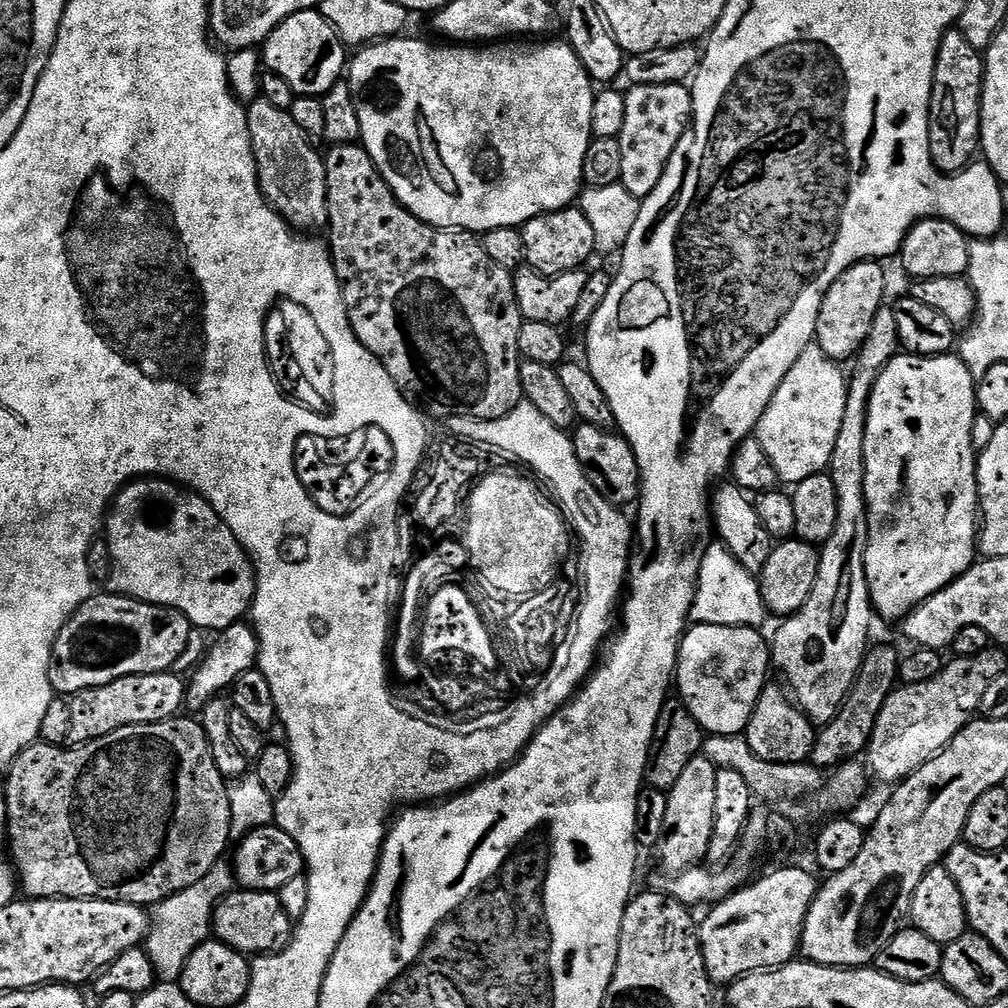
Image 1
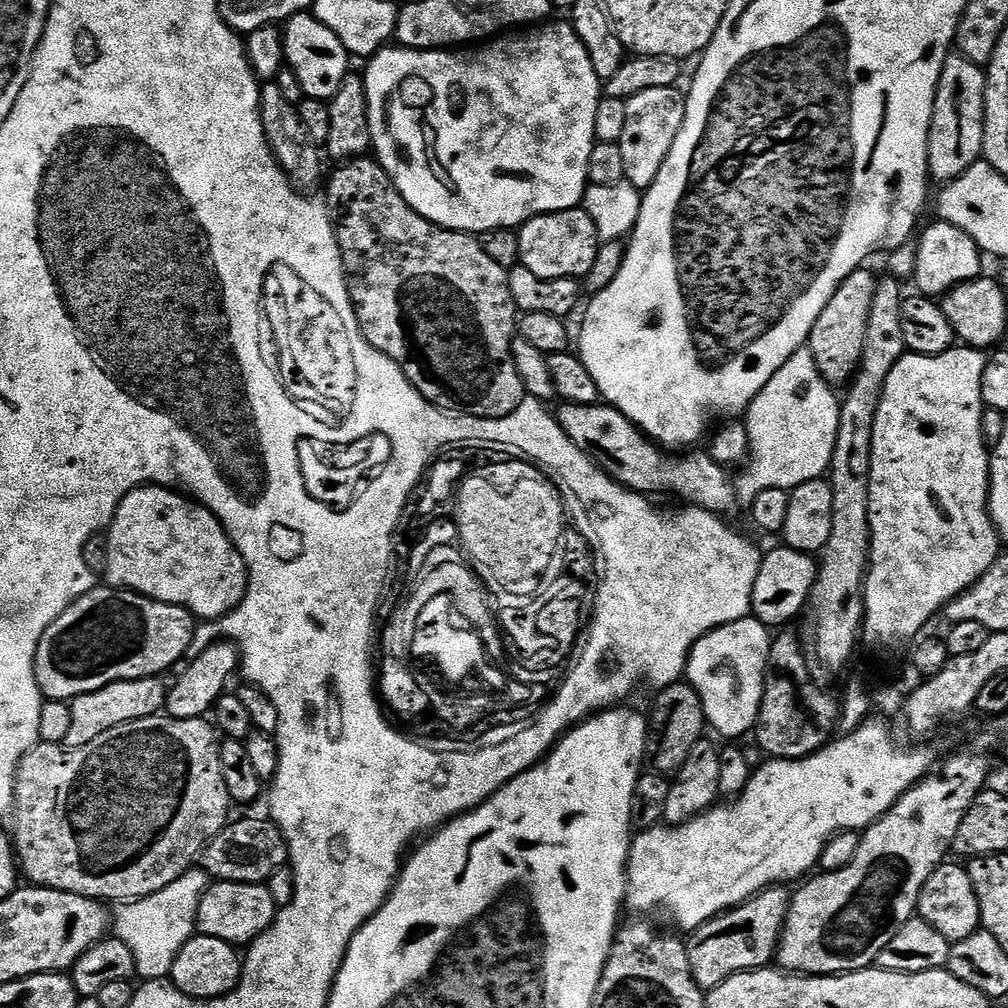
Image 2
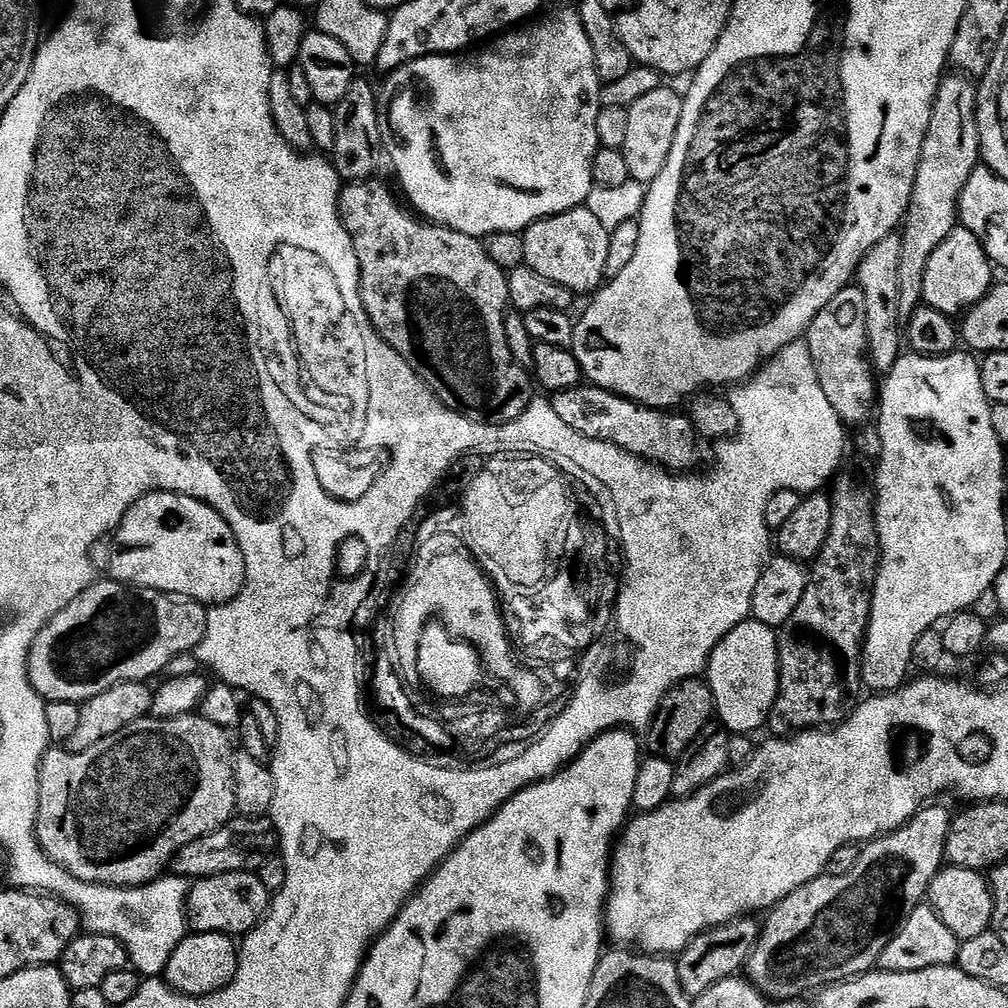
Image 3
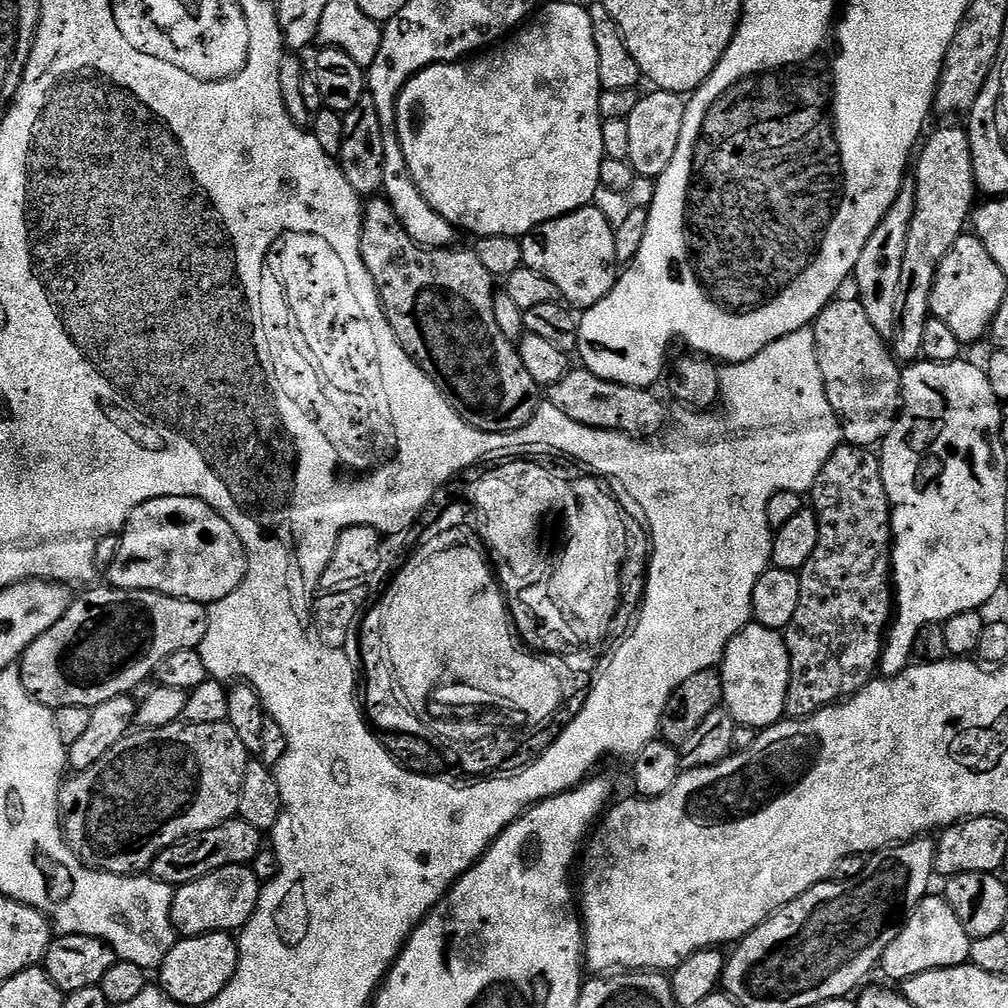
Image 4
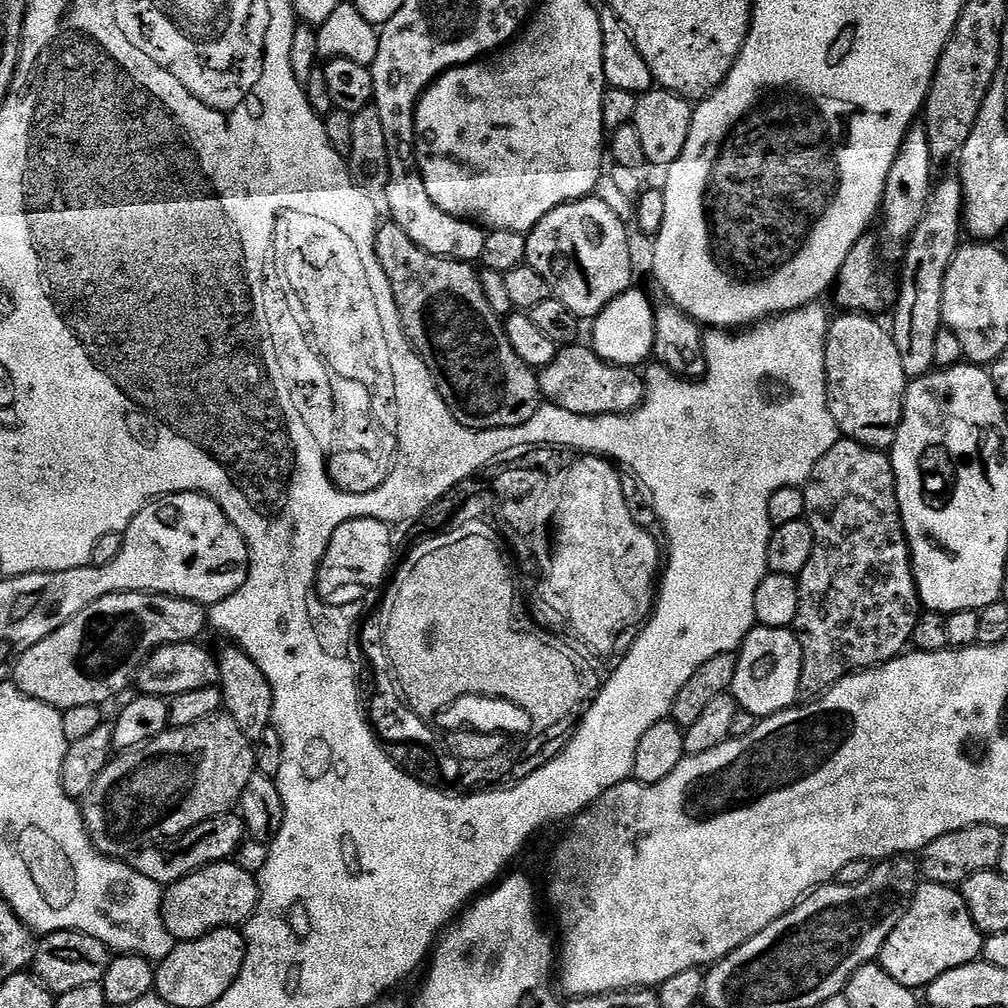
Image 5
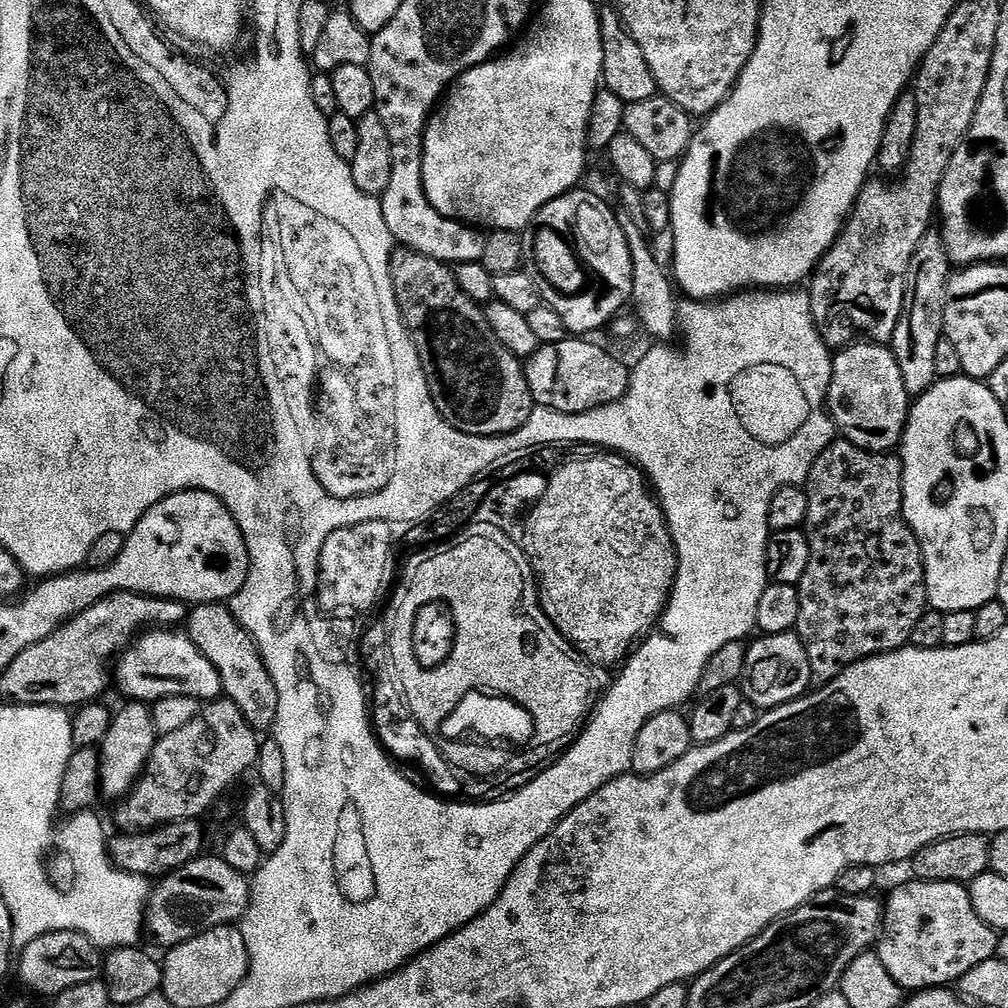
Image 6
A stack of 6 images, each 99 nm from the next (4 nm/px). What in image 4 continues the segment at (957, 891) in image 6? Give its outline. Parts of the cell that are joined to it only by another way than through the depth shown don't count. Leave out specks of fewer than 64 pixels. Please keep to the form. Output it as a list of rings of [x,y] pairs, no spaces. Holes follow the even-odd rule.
[[[929,894],[914,911],[908,913],[904,927],[882,954],[878,968],[879,971],[884,971],[886,979],[903,982],[923,972],[969,963],[968,955],[972,949],[972,942],[966,930],[962,930],[958,914],[954,914],[943,895]]]

